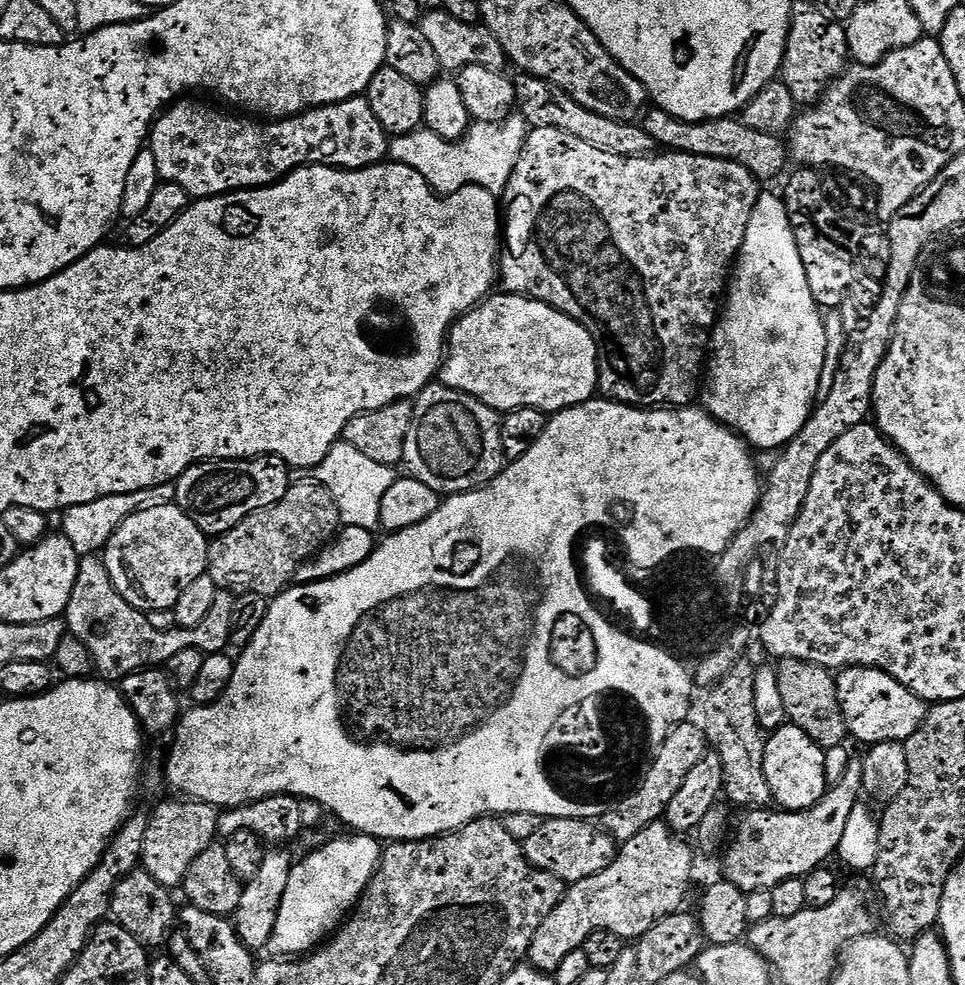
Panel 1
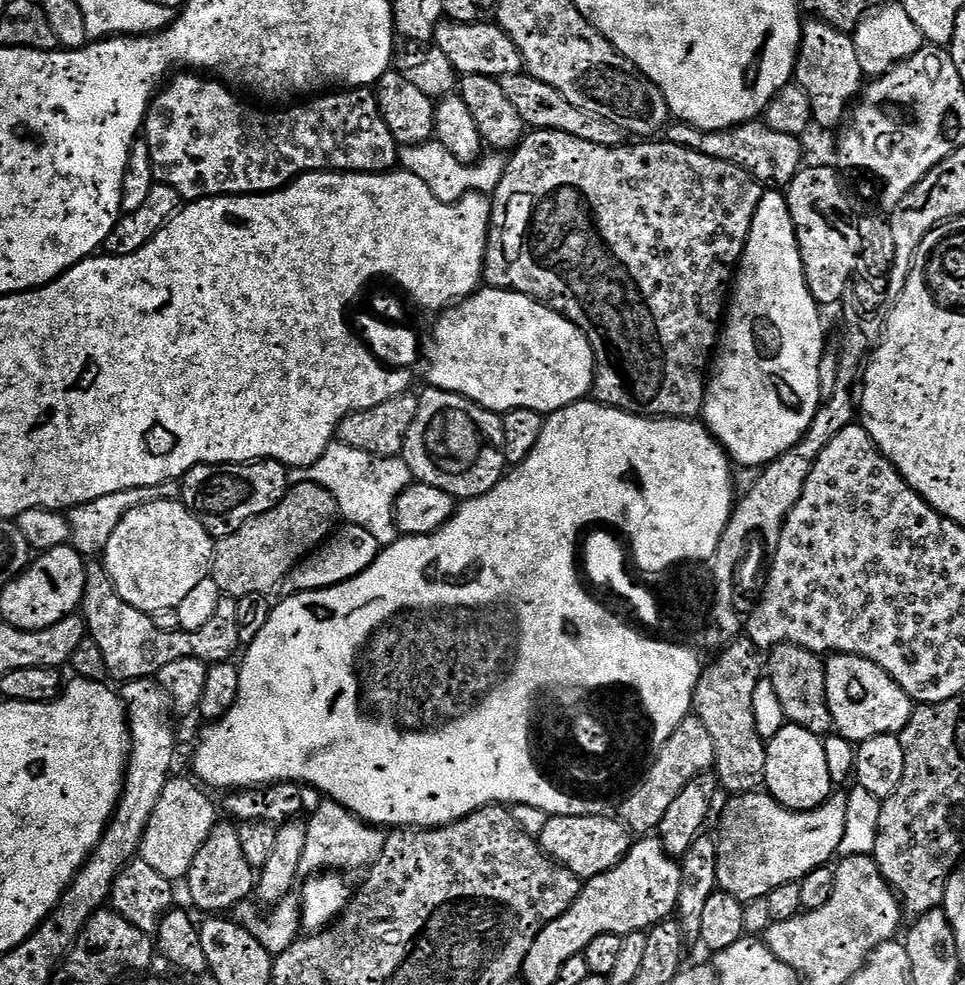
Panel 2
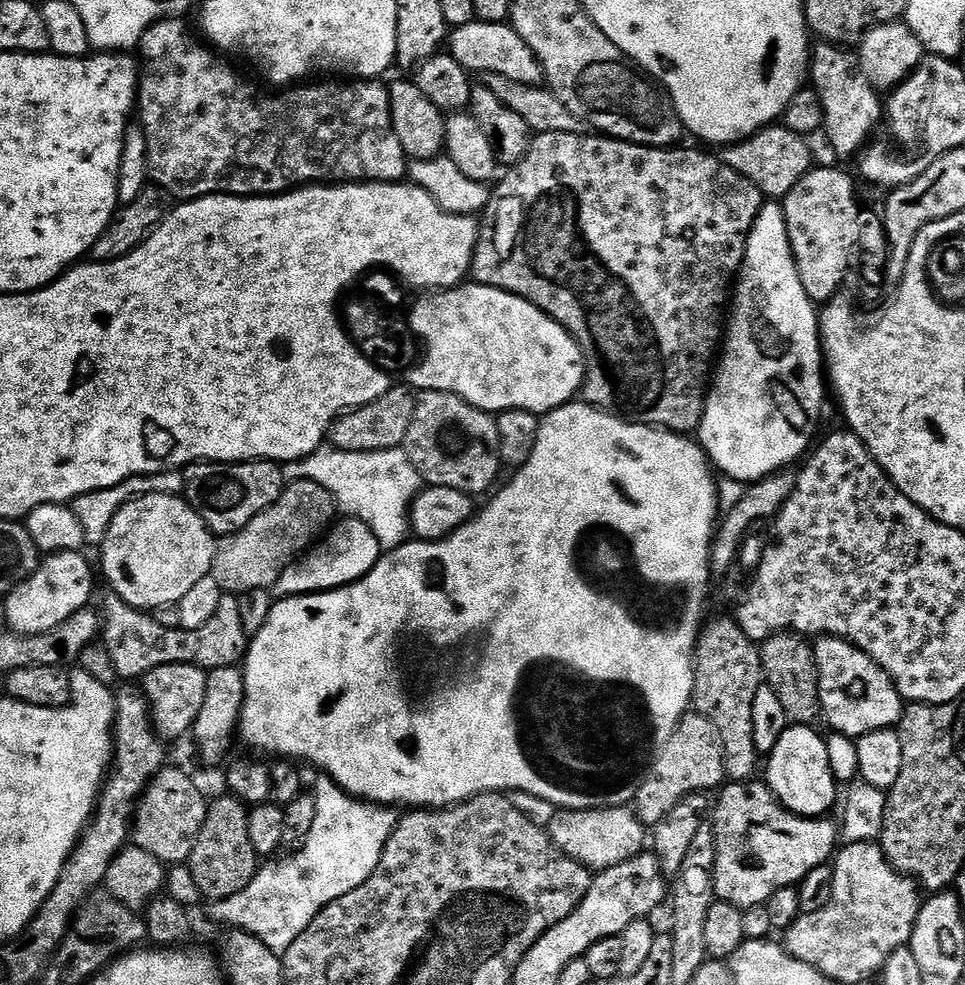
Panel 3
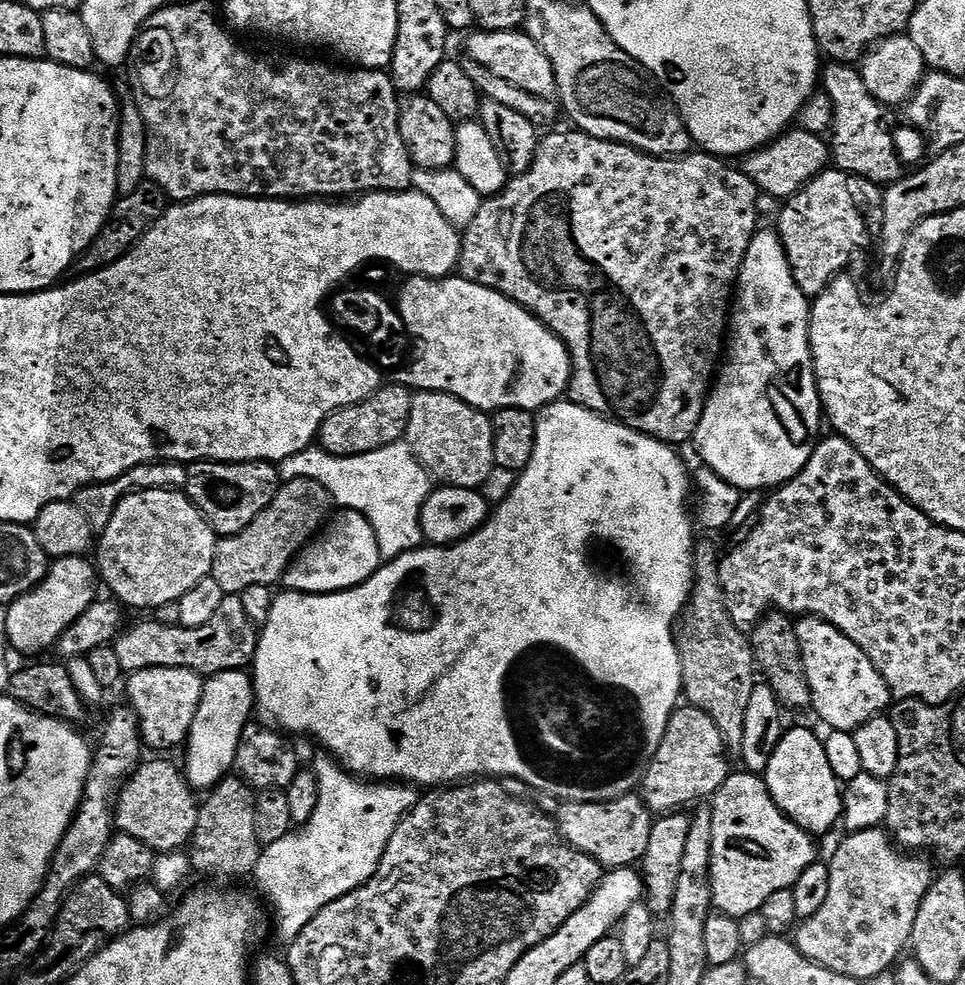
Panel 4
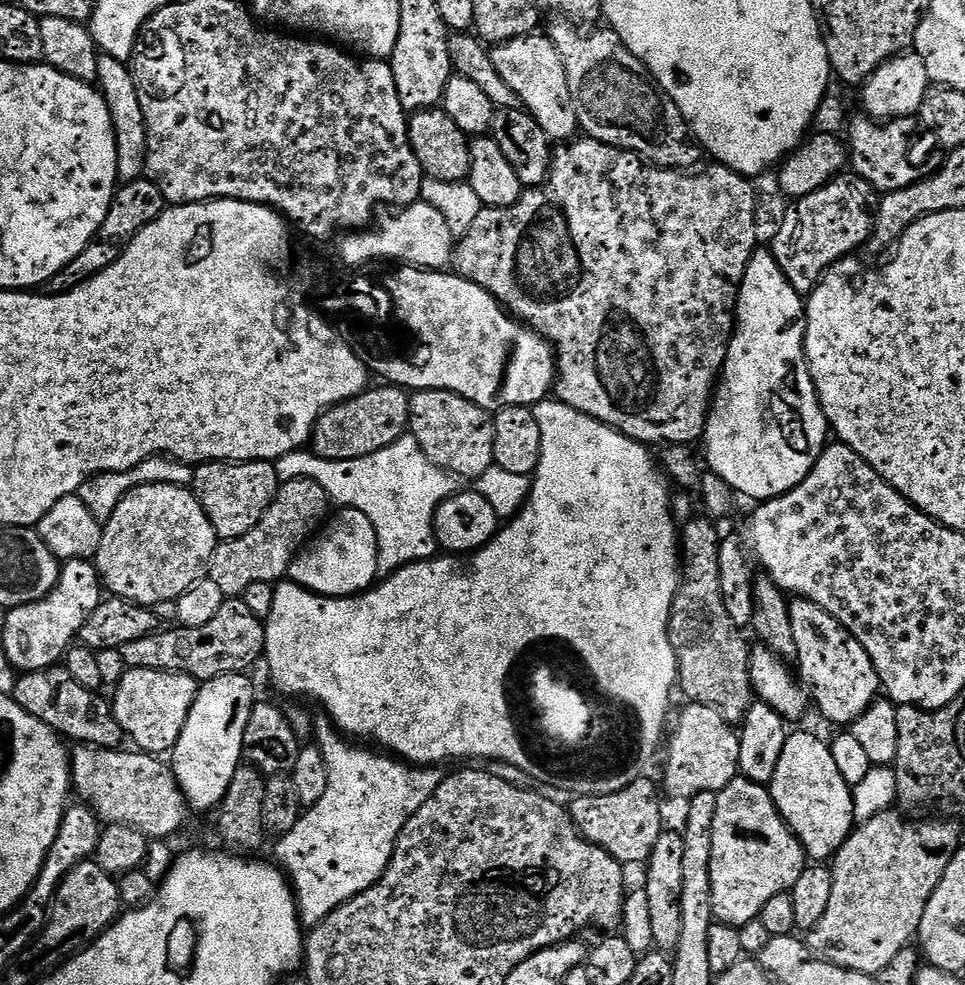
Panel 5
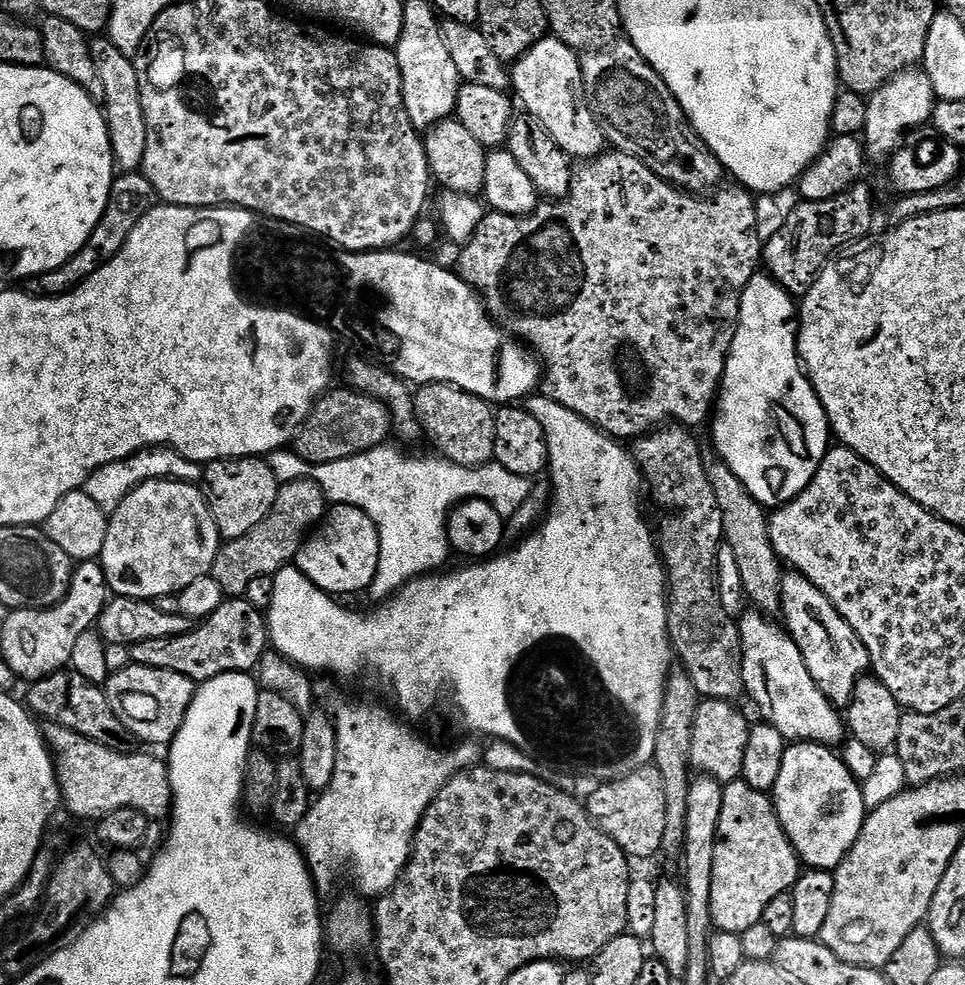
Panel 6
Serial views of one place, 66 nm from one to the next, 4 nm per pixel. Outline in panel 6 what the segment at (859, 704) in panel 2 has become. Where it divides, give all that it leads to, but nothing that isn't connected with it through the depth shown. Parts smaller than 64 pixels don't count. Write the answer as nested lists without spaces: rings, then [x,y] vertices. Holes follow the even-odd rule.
[[[792,570],[780,578],[780,612],[783,627],[798,646],[806,662],[806,670],[820,695],[837,709],[847,709],[857,682],[869,671],[866,646],[854,630],[838,614],[836,607],[799,572]]]

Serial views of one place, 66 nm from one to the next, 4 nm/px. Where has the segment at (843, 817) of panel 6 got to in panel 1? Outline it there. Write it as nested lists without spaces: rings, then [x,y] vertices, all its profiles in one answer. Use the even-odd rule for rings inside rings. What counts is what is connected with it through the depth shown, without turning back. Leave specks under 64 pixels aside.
[[[785,723],[783,728],[777,728],[767,737],[764,745],[766,782],[770,782],[773,801],[781,809],[792,813],[802,812],[823,799],[829,787],[824,773],[824,754],[825,749],[817,746],[805,732],[790,723]]]

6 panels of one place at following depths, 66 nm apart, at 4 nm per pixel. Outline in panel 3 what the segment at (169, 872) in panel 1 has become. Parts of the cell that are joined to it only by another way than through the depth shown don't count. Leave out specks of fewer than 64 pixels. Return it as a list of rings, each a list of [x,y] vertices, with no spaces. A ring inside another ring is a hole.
[[[166,766],[150,781],[148,789],[140,797],[136,815],[132,821],[131,839],[146,854],[154,854],[165,866],[172,864],[187,865],[198,839],[198,830],[206,822],[209,801],[204,800],[200,788],[180,768]]]

